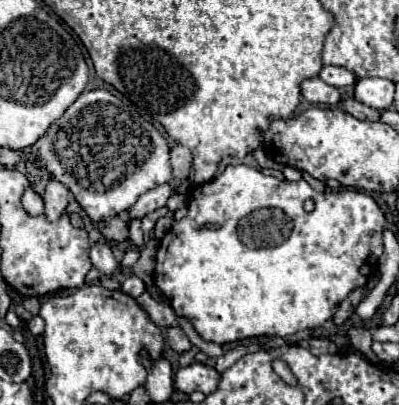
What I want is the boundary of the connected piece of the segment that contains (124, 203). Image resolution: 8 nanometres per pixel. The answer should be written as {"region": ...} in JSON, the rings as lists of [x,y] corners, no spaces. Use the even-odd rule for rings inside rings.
{"region":[[[105,89],[81,93],[33,145],[33,159],[67,185],[93,225],[131,209],[151,187],[173,179],[165,137]]]}

